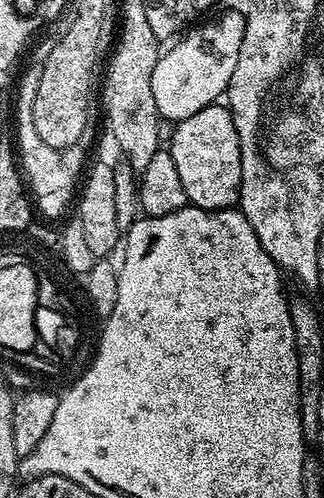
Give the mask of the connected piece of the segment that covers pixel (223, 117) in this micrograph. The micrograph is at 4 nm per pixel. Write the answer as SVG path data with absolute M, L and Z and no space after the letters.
M213 103L194 111L190 119L175 122L170 152L178 166L182 187L186 187L189 202L200 209L231 209L240 199L242 155L238 131L234 127L232 110Z

